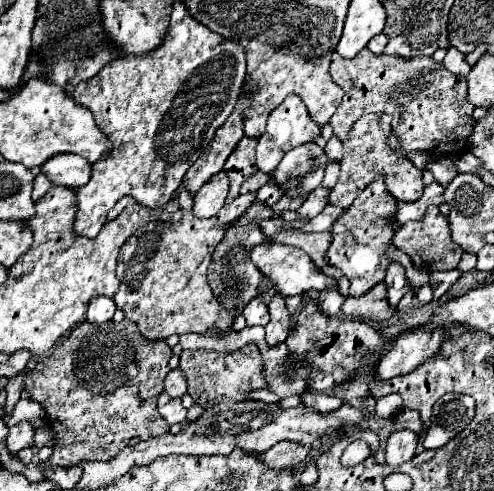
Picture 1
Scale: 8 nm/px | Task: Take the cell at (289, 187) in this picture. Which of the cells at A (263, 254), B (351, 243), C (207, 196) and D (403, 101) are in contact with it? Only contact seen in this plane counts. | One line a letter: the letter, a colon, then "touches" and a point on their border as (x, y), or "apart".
A: apart
B: apart
C: apart
D: apart

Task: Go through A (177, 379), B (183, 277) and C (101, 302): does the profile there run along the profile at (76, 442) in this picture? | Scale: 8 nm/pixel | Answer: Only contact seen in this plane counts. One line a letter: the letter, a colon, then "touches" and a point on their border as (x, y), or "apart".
A: touches (164, 379)
B: touches (141, 332)
C: touches (97, 323)

